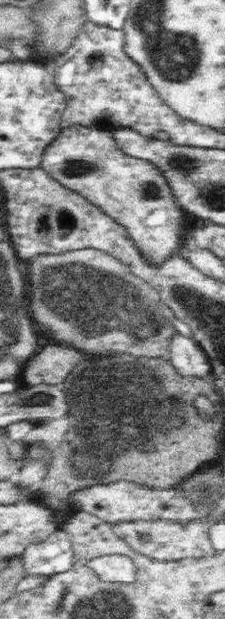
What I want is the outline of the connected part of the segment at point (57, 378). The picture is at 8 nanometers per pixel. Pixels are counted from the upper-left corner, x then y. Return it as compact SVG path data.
M57 344L48 345L26 363L20 378L30 387L62 386L84 356L79 350L74 351Z

